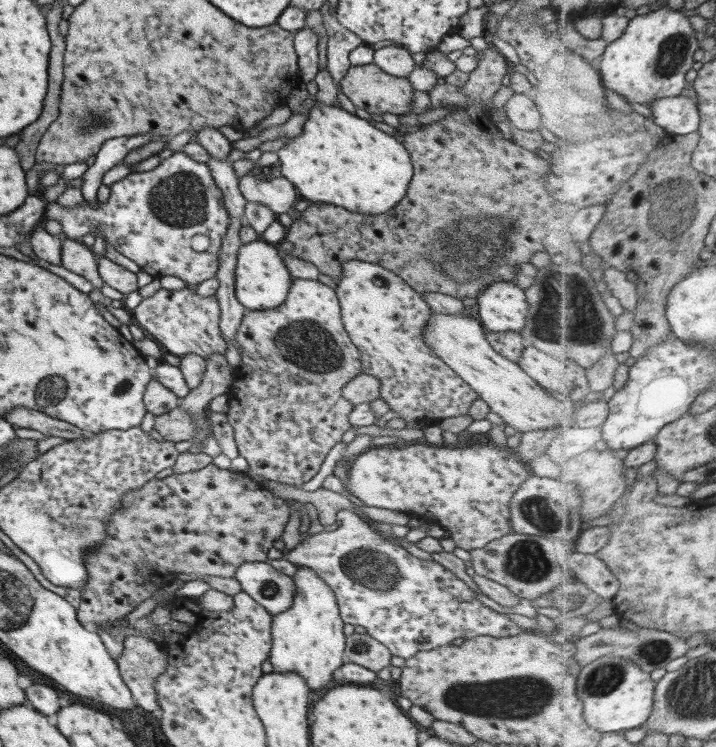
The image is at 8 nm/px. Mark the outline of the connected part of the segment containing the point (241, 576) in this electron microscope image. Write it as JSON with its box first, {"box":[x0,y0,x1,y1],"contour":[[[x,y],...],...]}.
{"box":[233,562,294,616],"contour":[[[242,562],[235,569],[233,578],[237,580],[242,591],[255,600],[267,614],[273,616],[287,610],[294,597],[294,582],[290,576],[281,574],[277,569],[265,562]]]}

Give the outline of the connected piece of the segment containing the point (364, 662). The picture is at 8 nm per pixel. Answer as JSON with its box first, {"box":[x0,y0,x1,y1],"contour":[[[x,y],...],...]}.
{"box":[343,631,392,673],"contour":[[[353,631],[344,636],[344,641],[343,662],[362,666],[375,673],[381,668],[390,667],[392,654],[389,649],[367,633],[358,634]]]}

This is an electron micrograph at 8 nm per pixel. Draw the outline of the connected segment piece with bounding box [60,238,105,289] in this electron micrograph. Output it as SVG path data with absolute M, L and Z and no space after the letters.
M62 238L60 244L60 266L73 274L83 276L89 280L94 288L99 289L105 282L99 278L97 273L97 257L82 242Z

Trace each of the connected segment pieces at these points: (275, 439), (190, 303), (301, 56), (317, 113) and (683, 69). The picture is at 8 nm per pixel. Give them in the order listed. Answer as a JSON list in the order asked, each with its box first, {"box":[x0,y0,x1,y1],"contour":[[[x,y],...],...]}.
[{"box":[225,278,361,486],"contour":[[[290,278],[290,285],[283,299],[283,302],[275,308],[249,311],[245,310],[242,315],[237,330],[234,332],[234,341],[238,346],[239,366],[232,373],[232,381],[225,392],[228,397],[228,411],[226,419],[233,430],[233,436],[237,448],[238,458],[243,458],[247,462],[248,477],[261,476],[267,481],[275,481],[281,484],[301,486],[307,483],[317,472],[322,470],[323,462],[329,449],[337,442],[341,442],[343,432],[350,428],[348,421],[349,412],[353,411],[352,404],[342,397],[342,388],[354,376],[361,373],[360,352],[349,340],[345,329],[343,328],[340,317],[340,306],[335,291],[329,286],[315,280]]]},{"box":[133,287,226,360],"contour":[[[192,287],[175,291],[158,289],[133,309],[133,318],[145,335],[177,357],[191,353],[206,360],[211,353],[224,354],[226,347],[218,329],[218,302],[214,296],[199,296]]]},{"box":[293,28,318,83],"contour":[[[304,28],[294,32],[293,46],[296,55],[299,79],[306,83],[314,80],[318,71],[318,51],[316,47],[318,37]]]},{"box":[276,100,412,215],"contour":[[[315,100],[303,122],[301,134],[287,139],[286,145],[276,150],[276,154],[281,176],[296,188],[299,198],[312,204],[340,206],[352,213],[374,215],[392,209],[402,200],[412,177],[412,164],[401,143],[389,134],[377,130],[369,124],[369,120],[358,117],[354,112],[347,112],[335,105],[324,105]]]},{"box":[596,5,700,103],"contour":[[[662,5],[653,7],[650,13],[637,15],[622,38],[610,43],[596,62],[604,86],[622,95],[628,103],[653,102],[665,97],[685,94],[690,86],[687,72],[693,68],[695,52],[699,50],[700,35],[682,10],[671,10]]]}]

